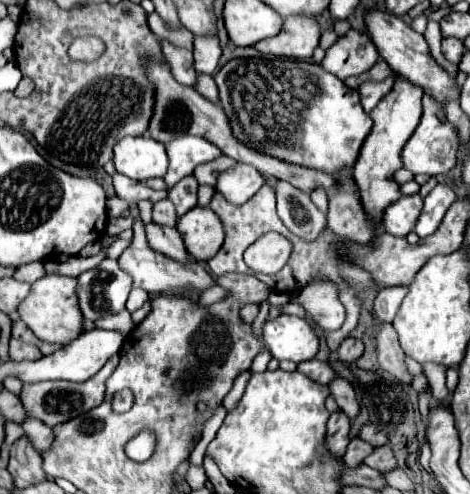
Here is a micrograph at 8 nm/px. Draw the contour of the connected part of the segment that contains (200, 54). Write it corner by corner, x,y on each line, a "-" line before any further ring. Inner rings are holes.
195,37
193,55
195,55
195,69
197,69
197,73
213,75
217,71
217,63
219,63
219,57
221,57
219,39

